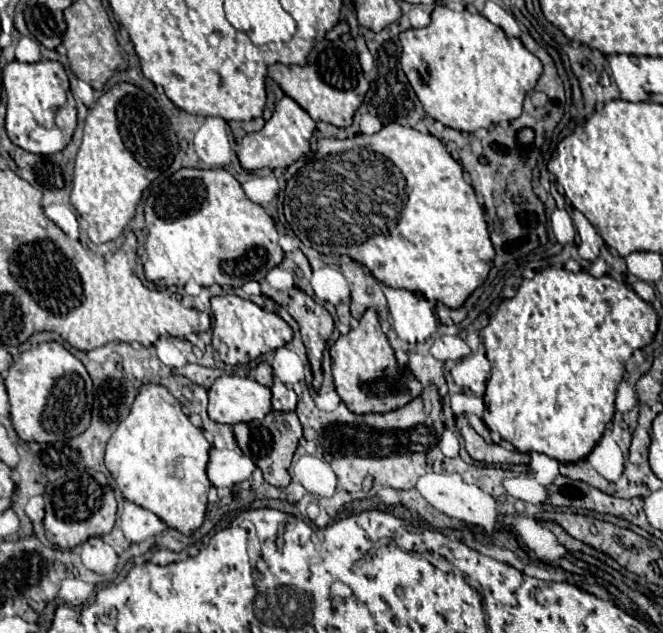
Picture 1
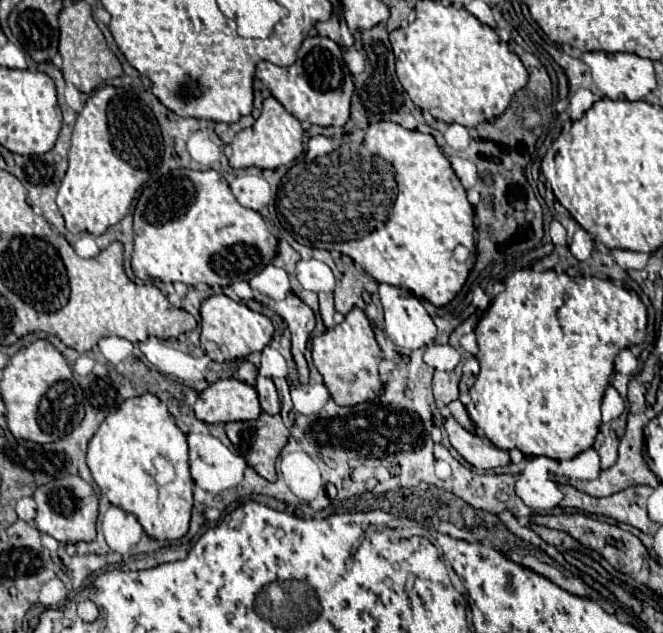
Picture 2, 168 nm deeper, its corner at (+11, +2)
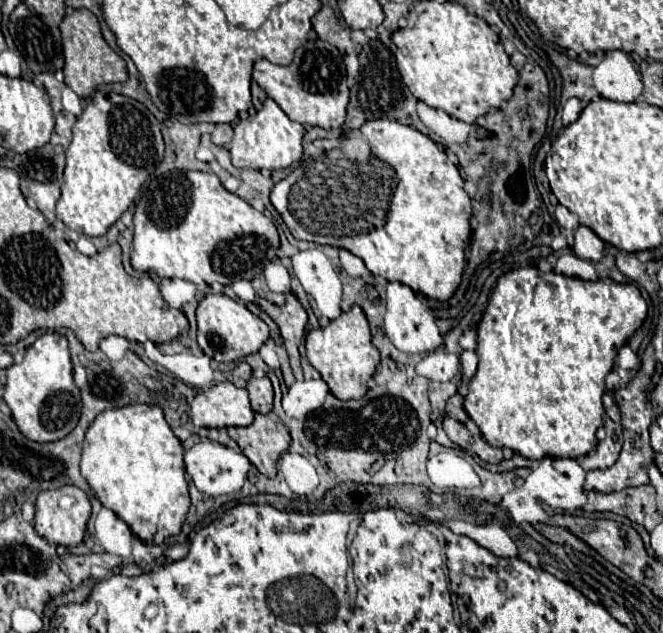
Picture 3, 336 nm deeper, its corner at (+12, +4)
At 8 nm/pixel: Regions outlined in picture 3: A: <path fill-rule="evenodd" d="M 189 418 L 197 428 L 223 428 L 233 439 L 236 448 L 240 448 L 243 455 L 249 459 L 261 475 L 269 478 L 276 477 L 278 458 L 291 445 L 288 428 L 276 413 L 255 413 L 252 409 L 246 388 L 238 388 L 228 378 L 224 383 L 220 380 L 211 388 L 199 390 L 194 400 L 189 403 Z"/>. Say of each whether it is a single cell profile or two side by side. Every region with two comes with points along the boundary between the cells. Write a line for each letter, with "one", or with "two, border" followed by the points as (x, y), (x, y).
A: two, border (255, 413), (250, 424), (245, 426), (229, 425), (227, 428)

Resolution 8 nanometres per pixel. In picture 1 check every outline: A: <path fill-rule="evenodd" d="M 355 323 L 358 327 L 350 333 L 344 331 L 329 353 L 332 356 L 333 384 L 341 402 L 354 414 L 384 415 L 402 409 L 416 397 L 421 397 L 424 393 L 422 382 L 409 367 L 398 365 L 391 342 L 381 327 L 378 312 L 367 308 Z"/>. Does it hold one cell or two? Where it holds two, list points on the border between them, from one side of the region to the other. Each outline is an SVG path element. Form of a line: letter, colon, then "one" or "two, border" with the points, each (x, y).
A: one

